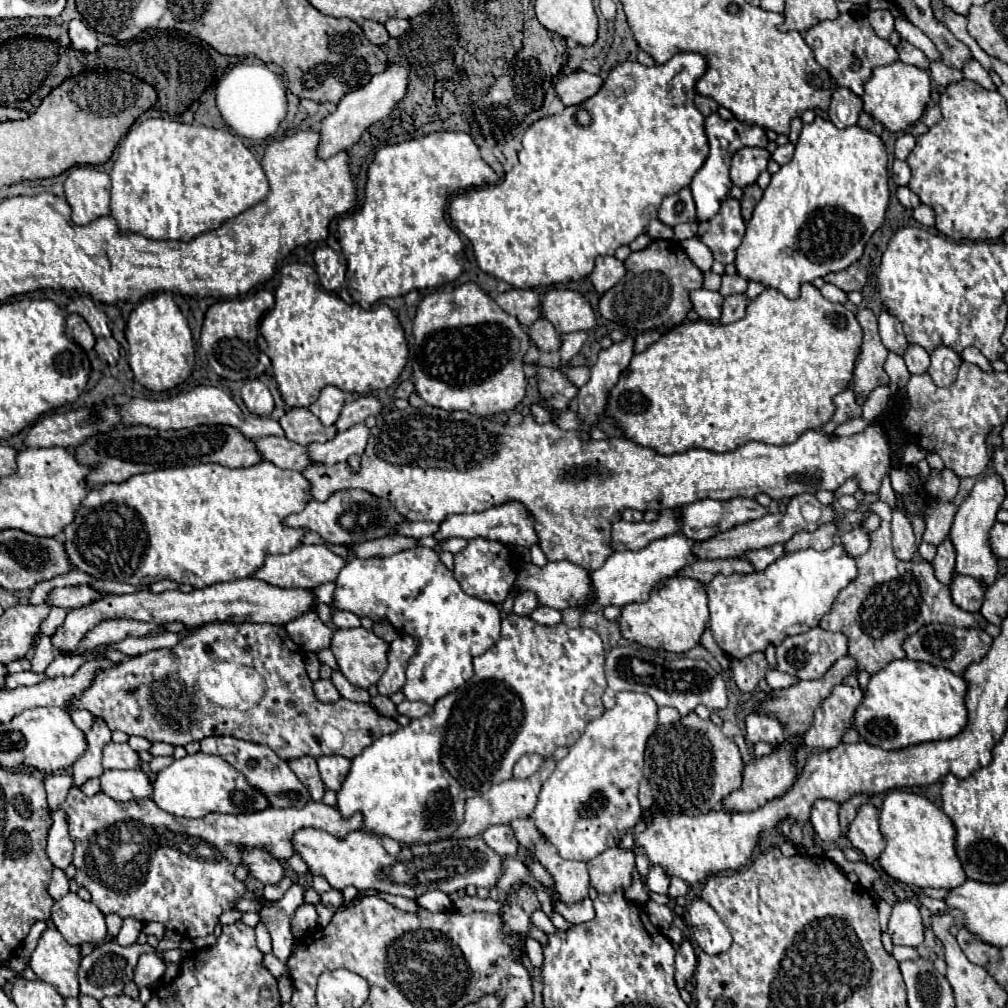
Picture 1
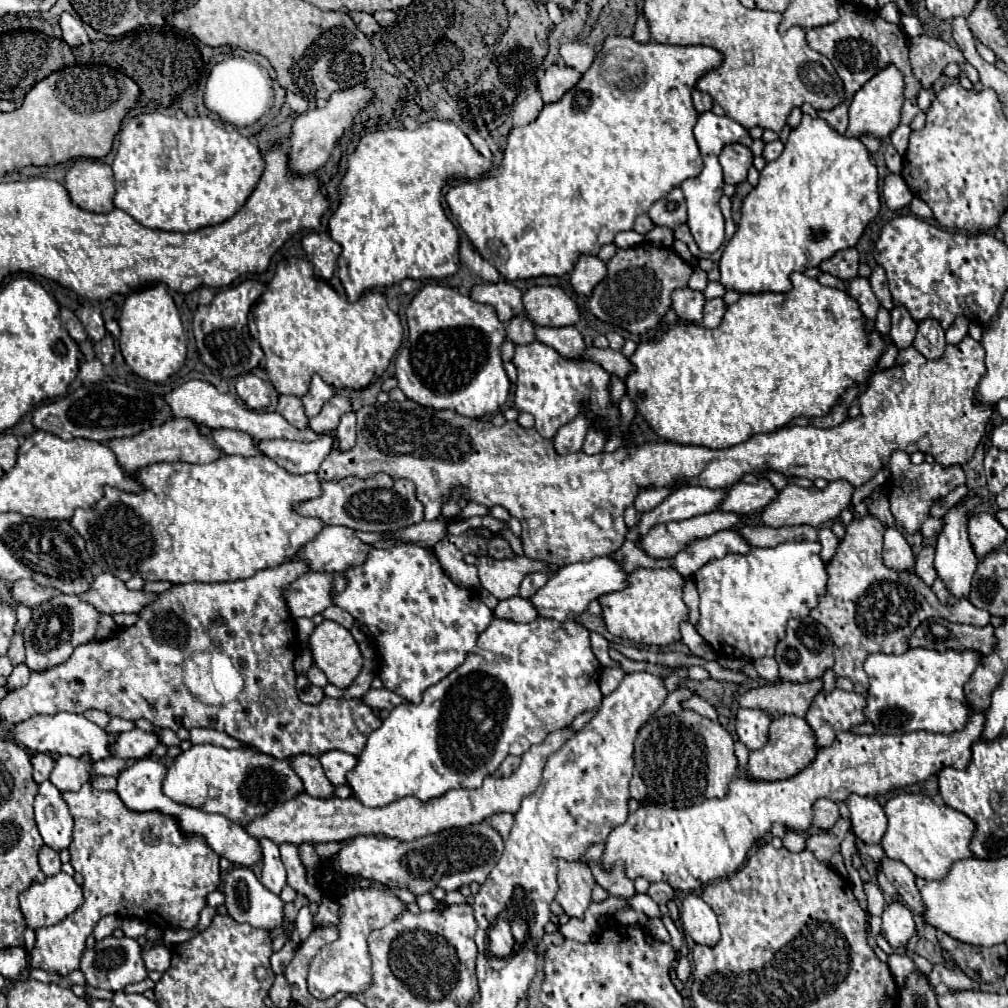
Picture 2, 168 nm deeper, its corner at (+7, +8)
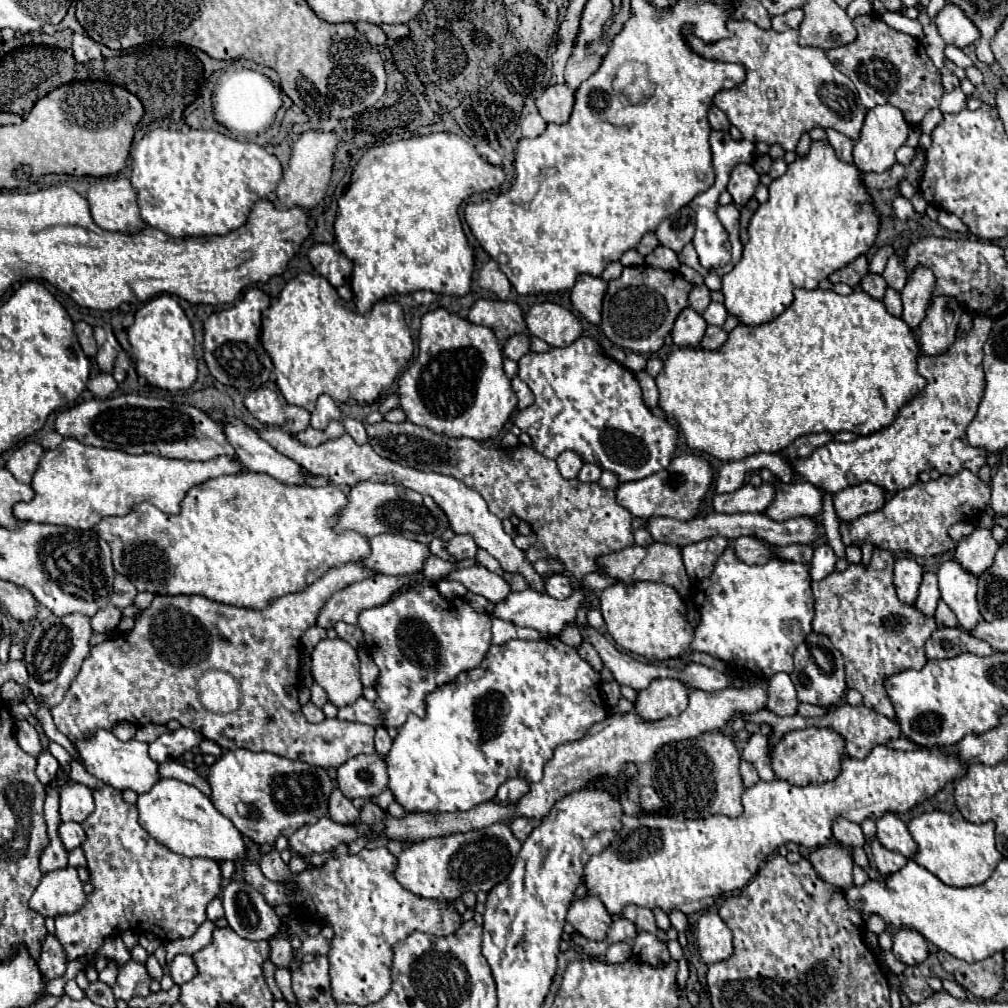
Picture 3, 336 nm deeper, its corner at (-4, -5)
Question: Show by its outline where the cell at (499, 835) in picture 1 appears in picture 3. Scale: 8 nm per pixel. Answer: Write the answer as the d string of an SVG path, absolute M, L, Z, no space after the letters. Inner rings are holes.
M515 817L513 821L511 821L511 831L513 831L513 835L519 839L519 841L525 841L527 837L529 837L529 833L533 831L533 829L539 826L541 820L529 818L529 817Z

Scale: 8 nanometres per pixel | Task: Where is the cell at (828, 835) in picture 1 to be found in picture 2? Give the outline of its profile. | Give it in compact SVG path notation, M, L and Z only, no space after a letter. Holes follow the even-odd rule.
M820 798L814 802L812 806L812 816L814 816L814 826L820 830L830 830L834 826L834 822L838 820L840 812L838 812L838 804L834 800L828 798Z

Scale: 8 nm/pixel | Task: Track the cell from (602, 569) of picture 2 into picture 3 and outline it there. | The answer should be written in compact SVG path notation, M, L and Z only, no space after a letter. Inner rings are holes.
M525 589L525 591L519 591L519 593L509 593L501 603L495 603L493 617L511 621L511 623L517 625L517 627L537 629L543 637L555 637L567 623L575 621L577 609L579 609L581 601L583 601L583 593L581 593L581 591L573 591L573 595L571 595L569 599L559 601L559 599L549 597L549 595L541 595L541 593L537 593L537 591Z

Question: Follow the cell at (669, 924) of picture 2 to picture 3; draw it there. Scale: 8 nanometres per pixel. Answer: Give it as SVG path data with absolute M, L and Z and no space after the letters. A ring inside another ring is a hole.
M682 958L678 962L678 970L676 975L677 985L679 990L681 991L686 990L686 984L687 984L688 978L689 978L688 965L686 960Z

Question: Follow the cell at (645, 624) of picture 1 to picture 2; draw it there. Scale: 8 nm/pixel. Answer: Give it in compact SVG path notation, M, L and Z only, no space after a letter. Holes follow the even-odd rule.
M638 568L630 576L630 586L620 592L610 592L600 598L602 618L614 636L628 638L640 644L668 646L680 640L680 624L688 620L688 606L682 602L686 580L674 568L650 570Z

